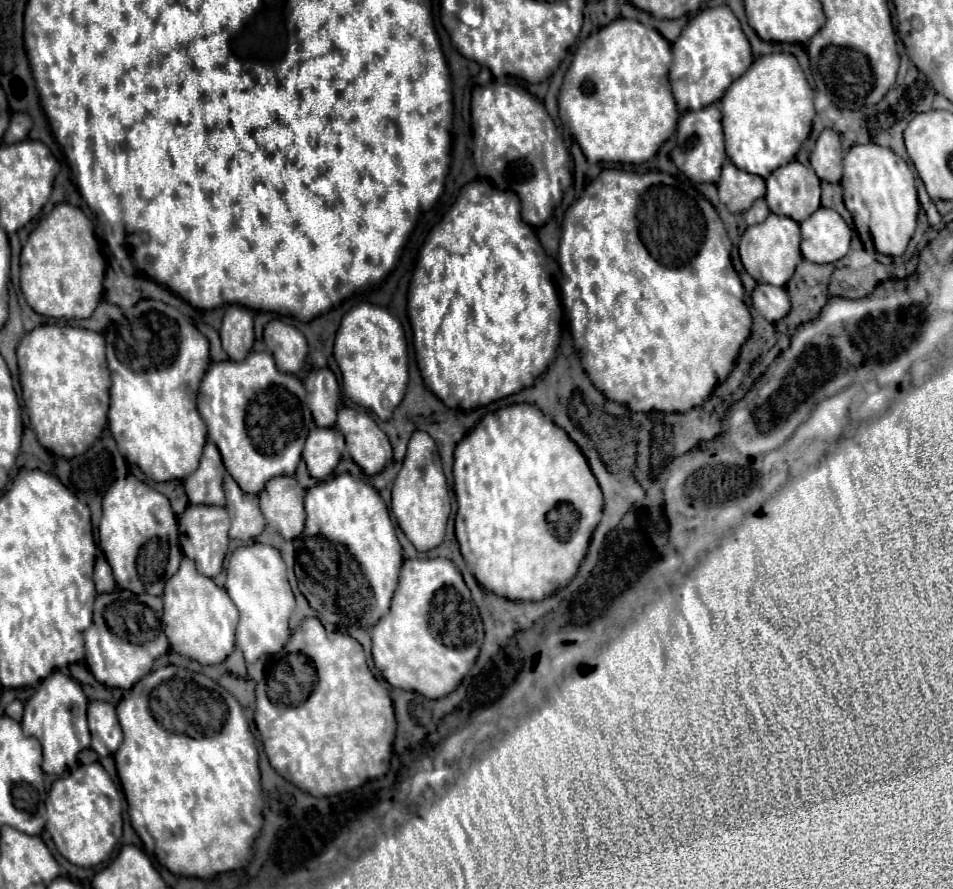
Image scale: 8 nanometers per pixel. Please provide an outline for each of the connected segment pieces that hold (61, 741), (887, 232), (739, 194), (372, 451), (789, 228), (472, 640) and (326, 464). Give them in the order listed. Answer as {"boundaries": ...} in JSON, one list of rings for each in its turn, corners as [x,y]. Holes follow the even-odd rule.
{"boundaries":[[[[56,671],[39,682],[34,694],[24,707],[24,719],[22,719],[22,731],[24,735],[32,735],[40,741],[44,751],[42,769],[52,775],[62,775],[64,771],[78,767],[78,753],[86,749],[91,742],[91,735],[86,727],[86,705],[88,699],[72,677]],[[44,703],[54,703],[46,711]],[[62,705],[62,707],[58,707]],[[56,709],[56,711],[54,711]]],[[[876,143],[852,145],[844,157],[844,189],[858,189],[868,211],[870,211],[870,233],[874,239],[874,247],[882,255],[898,257],[906,251],[908,241],[916,229],[918,215],[918,195],[914,185],[914,173],[910,167],[894,155],[888,147],[880,147]]],[[[730,161],[722,167],[722,177],[718,181],[720,201],[732,213],[744,213],[752,207],[752,203],[764,197],[764,179],[752,173],[744,173],[736,169]]],[[[342,407],[336,429],[344,435],[348,453],[366,475],[376,475],[392,459],[392,447],[384,431],[366,411]]],[[[770,213],[766,221],[758,225],[750,225],[740,239],[740,257],[746,271],[758,283],[770,283],[776,287],[784,287],[786,281],[792,277],[796,265],[802,261],[800,257],[800,227],[790,217],[780,217]]],[[[436,557],[428,561],[406,559],[399,574],[399,583],[390,611],[372,627],[372,657],[376,669],[382,677],[398,689],[416,691],[428,699],[446,697],[456,689],[456,685],[464,679],[464,675],[474,665],[480,645],[484,639],[482,621],[478,615],[478,607],[472,601],[470,589],[464,587],[464,579],[452,561]],[[460,615],[462,619],[462,645],[460,645]]],[[[314,427],[306,439],[302,459],[308,465],[308,473],[316,479],[326,479],[340,461],[336,447],[336,429]]]]}

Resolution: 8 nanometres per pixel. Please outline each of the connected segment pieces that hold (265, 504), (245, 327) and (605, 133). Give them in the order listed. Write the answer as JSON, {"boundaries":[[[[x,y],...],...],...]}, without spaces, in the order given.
{"boundaries":[[[[274,477],[258,493],[268,525],[284,539],[294,539],[304,531],[304,493],[294,477]]],[[[240,305],[226,307],[220,327],[220,339],[224,351],[232,361],[244,361],[254,343],[252,313]]],[[[618,17],[598,33],[592,33],[578,47],[560,87],[558,107],[562,123],[570,127],[590,163],[644,163],[652,159],[660,145],[676,131],[678,109],[668,83],[670,61],[670,43],[654,27],[624,17]]]]}

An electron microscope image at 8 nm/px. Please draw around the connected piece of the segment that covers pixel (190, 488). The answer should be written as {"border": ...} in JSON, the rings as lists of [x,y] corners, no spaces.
{"border":[[[208,441],[204,447],[204,455],[200,459],[200,467],[184,479],[184,489],[190,503],[204,505],[224,505],[224,465],[218,447]]]}

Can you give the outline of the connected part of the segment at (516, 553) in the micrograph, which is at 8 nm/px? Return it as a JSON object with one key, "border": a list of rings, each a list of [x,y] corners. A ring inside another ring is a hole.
{"border":[[[528,403],[488,413],[458,443],[454,451],[453,490],[457,502],[456,538],[466,565],[470,565],[468,569],[484,589],[512,601],[542,601],[556,589],[566,587],[574,579],[602,515],[602,491],[586,457],[562,427]],[[554,501],[570,501],[580,515],[578,537],[566,543],[558,541],[546,525],[546,513],[554,507]]]}

